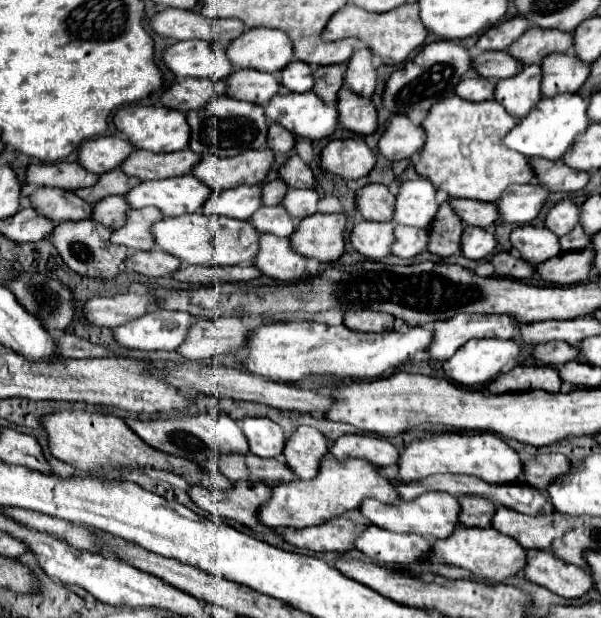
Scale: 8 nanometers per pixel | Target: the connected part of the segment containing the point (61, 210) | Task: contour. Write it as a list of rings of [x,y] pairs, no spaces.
[[[39,187],[29,195],[29,201],[39,215],[51,219],[55,225],[59,221],[81,221],[91,217],[91,205],[79,199],[73,191]]]

